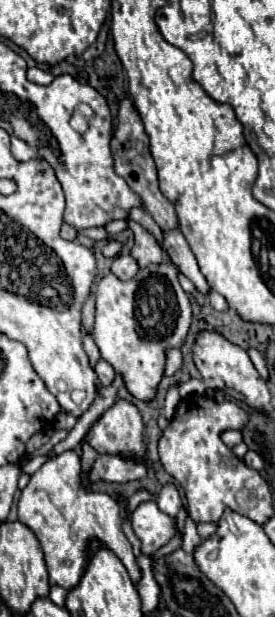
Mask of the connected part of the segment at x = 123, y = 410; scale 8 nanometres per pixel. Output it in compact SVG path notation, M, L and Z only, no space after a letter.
M115 400L85 434L85 442L103 452L123 452L123 456L135 456L147 460L147 448L143 440L143 420L135 404L127 400Z

